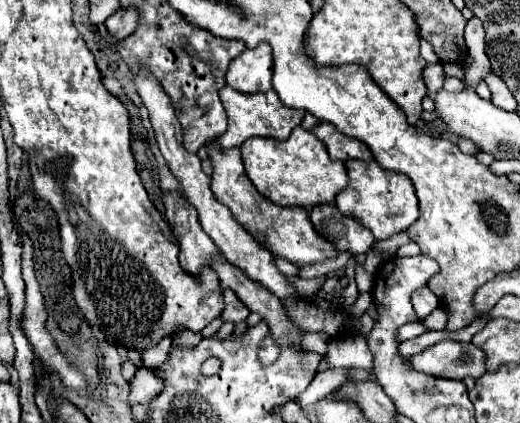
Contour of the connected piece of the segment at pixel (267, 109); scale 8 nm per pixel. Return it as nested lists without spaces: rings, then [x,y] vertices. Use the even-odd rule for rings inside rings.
[[[225,86],[219,94],[221,94],[221,102],[223,102],[223,106],[227,110],[227,116],[229,116],[227,132],[219,138],[219,144],[223,148],[241,146],[247,138],[253,138],[253,136],[287,140],[291,130],[295,126],[299,126],[303,116],[305,116],[305,110],[293,110],[293,108],[283,106],[279,96],[273,90],[269,90],[267,94],[241,94],[241,92],[233,90],[231,86]]]

